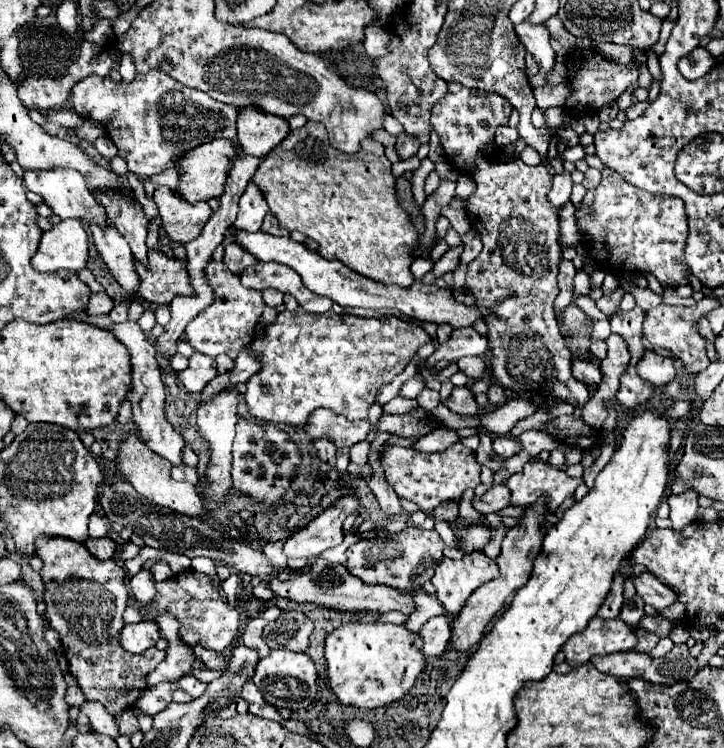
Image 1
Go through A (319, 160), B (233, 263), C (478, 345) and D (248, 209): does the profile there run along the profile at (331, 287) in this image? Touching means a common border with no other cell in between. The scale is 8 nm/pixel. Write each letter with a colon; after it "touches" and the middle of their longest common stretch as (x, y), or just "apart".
A: touches (362, 274)
B: touches (246, 250)
C: touches (462, 327)
D: touches (247, 230)

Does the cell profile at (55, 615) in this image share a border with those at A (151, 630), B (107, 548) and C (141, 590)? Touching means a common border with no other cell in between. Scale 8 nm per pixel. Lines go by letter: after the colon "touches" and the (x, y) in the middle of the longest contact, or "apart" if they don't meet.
A: touches (126, 649)
B: touches (96, 555)
C: touches (128, 589)

